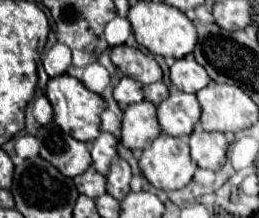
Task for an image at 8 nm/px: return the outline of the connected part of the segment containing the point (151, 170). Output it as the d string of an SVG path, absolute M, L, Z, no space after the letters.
M161 133L139 159L139 167L147 181L163 191L185 187L197 169L189 157L189 145L181 137Z

